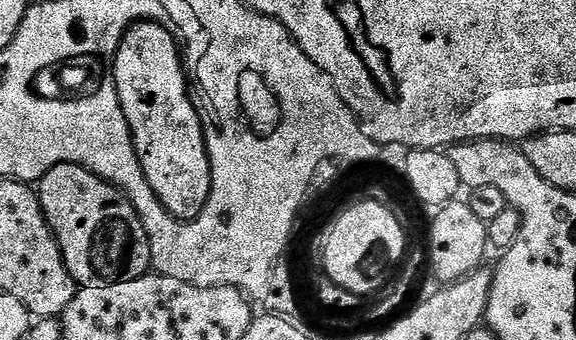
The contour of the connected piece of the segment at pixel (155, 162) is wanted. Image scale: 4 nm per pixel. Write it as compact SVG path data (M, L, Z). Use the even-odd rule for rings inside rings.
M137 21L128 26L113 63L111 76L116 83L120 109L132 131L137 158L145 178L173 217L193 220L205 209L212 187L209 150L205 143L204 122L189 97L189 85L176 36L155 21Z

